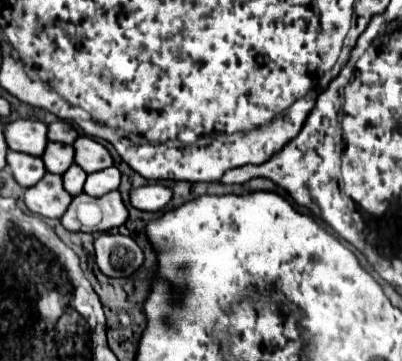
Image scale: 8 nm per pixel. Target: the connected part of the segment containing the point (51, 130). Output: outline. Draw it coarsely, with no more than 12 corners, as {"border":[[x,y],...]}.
{"border":[[66,121],[48,127],[48,139],[74,143],[78,133]]}

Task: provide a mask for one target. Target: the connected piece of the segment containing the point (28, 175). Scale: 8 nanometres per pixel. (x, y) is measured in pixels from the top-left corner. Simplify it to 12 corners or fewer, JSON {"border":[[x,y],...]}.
{"border":[[8,153],[8,167],[22,187],[36,185],[44,161],[28,153]]}

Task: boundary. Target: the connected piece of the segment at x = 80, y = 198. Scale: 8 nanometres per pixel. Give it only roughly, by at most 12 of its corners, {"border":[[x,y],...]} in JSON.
{"border":[[120,191],[80,193],[62,215],[68,231],[108,231],[124,225]]}

